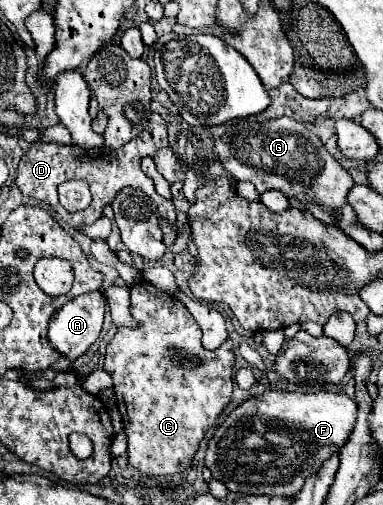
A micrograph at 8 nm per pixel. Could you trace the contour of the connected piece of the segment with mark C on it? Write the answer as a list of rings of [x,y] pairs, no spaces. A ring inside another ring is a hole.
[[[136,282],[130,286],[130,314],[140,322],[138,328],[118,328],[106,348],[104,370],[114,380],[114,392],[118,398],[118,410],[124,420],[124,432],[128,434],[128,460],[146,476],[170,476],[184,472],[192,464],[198,452],[200,440],[206,436],[228,406],[232,396],[232,370],[234,350],[232,340],[226,340],[218,350],[204,350],[200,344],[200,326],[188,312],[188,308],[160,292],[152,284]]]

